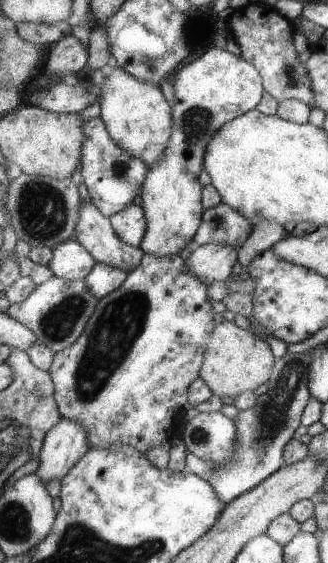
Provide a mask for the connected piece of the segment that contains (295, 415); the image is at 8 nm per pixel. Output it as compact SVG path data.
M309 351L302 354L286 352L283 357L276 358L272 378L266 383L266 393L260 395L258 404L253 409L242 410L236 420L240 429L240 447L238 457L229 463L229 467L212 467L209 462L193 463L193 455L189 455L185 471L197 474L212 483L226 507L236 497L258 486L285 465L285 448L301 427L304 411L310 399L308 381L311 363L312 353Z

